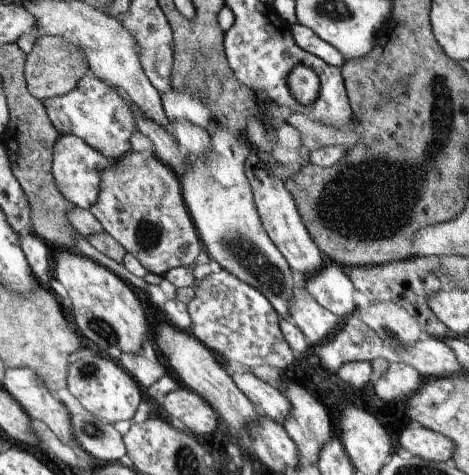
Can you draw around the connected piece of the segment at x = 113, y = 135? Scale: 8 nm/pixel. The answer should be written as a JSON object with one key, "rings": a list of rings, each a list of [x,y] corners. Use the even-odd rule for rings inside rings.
{"rings":[[[90,73],[84,74],[74,88],[63,95],[47,98],[44,105],[50,122],[60,135],[79,136],[108,160],[120,159],[124,153],[132,150],[130,136],[137,131],[133,108],[119,95],[119,90],[102,79]]]}

